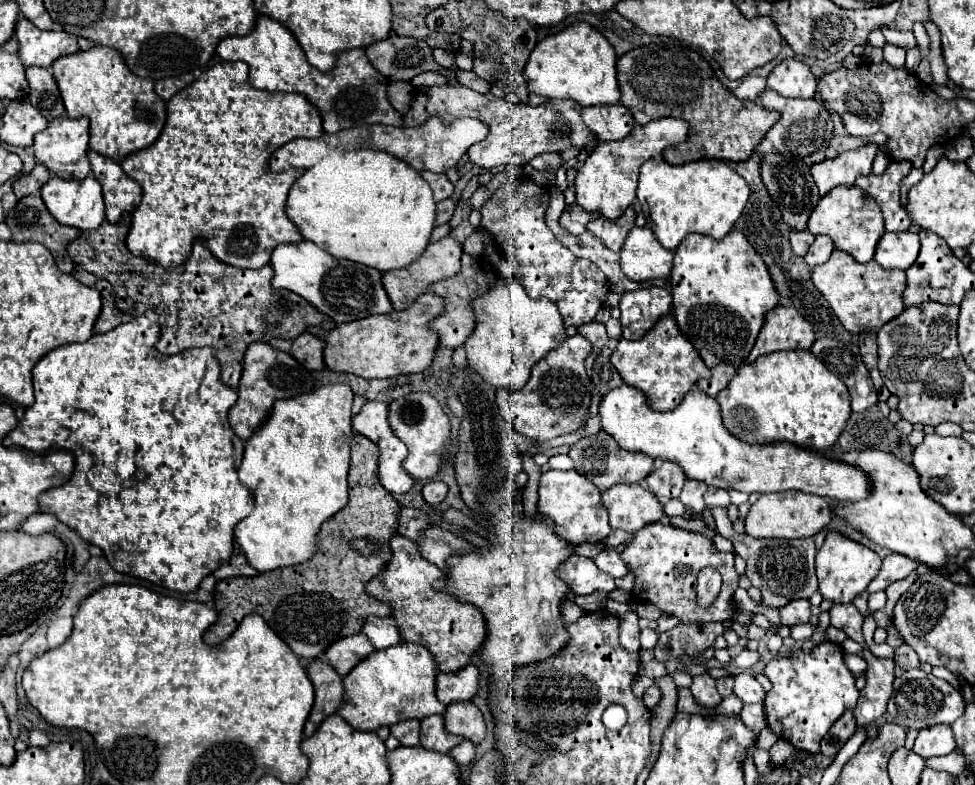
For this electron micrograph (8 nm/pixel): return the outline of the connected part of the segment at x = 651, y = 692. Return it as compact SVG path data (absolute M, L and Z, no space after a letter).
M652 685L652 687L648 687L648 689L644 691L644 703L646 703L650 709L654 709L654 707L658 705L660 697L662 697L662 693L660 693L660 689L658 689L656 685Z

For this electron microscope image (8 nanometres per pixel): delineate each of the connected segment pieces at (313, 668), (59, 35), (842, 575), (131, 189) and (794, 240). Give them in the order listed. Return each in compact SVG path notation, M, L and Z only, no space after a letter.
M312 661L308 665L308 677L314 685L316 699L314 707L310 711L310 717L304 725L304 737L310 737L318 725L336 709L342 705L344 699L344 687L342 687L342 677L330 667L328 661Z
M24 17L18 19L14 35L20 43L18 57L26 67L50 67L58 57L80 51L74 35L66 31L40 31Z
M830 531L824 545L816 555L816 575L818 575L818 591L822 599L832 603L852 603L852 599L866 591L870 581L878 575L882 559L872 549L846 539L844 535Z
M88 151L88 159L92 165L92 173L100 181L104 191L106 219L110 223L116 223L124 211L136 211L142 199L142 187L132 181L116 161L98 155L96 151Z
M790 231L790 243L796 255L802 255L804 251L808 251L812 241L814 241L814 235L810 231Z

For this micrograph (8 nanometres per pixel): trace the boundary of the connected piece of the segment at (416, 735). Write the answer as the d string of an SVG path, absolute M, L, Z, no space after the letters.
M410 719L410 721L400 721L396 725L390 725L390 733L408 747L416 747L420 743L420 721Z

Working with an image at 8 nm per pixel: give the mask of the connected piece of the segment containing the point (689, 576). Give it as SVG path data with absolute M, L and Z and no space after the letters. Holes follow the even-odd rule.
M650 523L630 539L628 547L622 551L620 557L636 577L632 589L636 601L648 601L656 605L662 613L674 615L684 623L726 621L732 619L732 615L736 613L732 593L738 589L740 575L734 569L734 555L714 551L712 539L704 537L702 533L692 533L662 523ZM702 567L714 567L722 575L720 595L708 609L696 605L696 575Z

